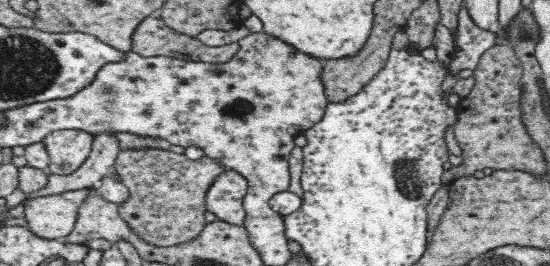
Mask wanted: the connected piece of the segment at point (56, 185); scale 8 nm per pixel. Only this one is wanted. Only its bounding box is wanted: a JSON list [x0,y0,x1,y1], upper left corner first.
[27,131,121,199]

